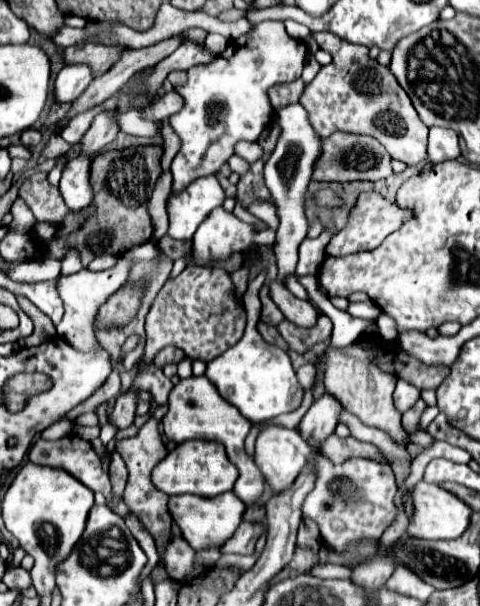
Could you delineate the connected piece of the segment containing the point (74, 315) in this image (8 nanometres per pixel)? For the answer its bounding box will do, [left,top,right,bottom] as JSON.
[57,258,133,352]

